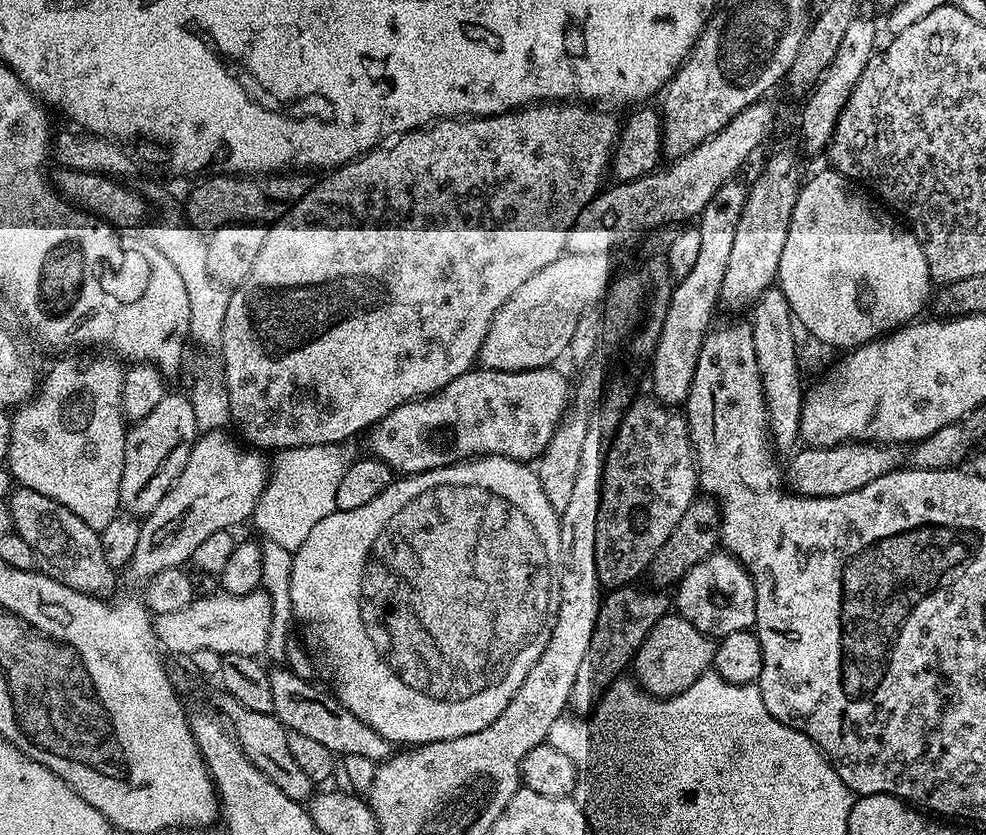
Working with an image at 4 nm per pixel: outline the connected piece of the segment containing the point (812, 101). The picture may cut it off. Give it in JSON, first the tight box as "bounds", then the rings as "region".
{"bounds":[800,14,877,153],"region":[[[858,14],[850,22],[846,35],[842,38],[842,46],[838,46],[838,52],[834,54],[832,63],[817,81],[814,88],[807,93],[808,101],[800,112],[800,140],[808,152],[823,153],[832,143],[832,135],[836,129],[838,118],[858,82],[862,78],[862,70],[870,62],[873,52],[877,51],[876,24],[870,17]]]}

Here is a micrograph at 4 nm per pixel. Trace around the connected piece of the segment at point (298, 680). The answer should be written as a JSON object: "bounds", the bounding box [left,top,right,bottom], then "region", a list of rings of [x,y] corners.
{"bounds":[269,666,392,762],"region":[[[286,666],[269,669],[270,690],[272,694],[272,714],[291,733],[303,734],[311,738],[338,756],[360,755],[375,762],[382,762],[391,755],[392,746],[387,740],[377,734],[372,727],[366,726],[357,716],[346,711],[336,714],[324,703],[306,698],[303,694],[307,681],[300,676],[294,676]]]}

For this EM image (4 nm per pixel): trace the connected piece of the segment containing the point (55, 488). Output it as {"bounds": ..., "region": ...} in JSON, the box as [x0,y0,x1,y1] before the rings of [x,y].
{"bounds":[6,354,128,533],"region":[[[64,354],[53,359],[56,361],[36,395],[11,413],[6,467],[17,485],[55,496],[86,526],[101,533],[121,511],[120,487],[128,437],[120,411],[124,368],[111,355],[88,355],[92,354]]]}

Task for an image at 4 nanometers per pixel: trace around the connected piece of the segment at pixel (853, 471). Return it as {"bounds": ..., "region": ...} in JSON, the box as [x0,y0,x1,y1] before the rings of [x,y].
{"bounds":[786,442,901,496],"region":[[[871,442],[835,444],[833,448],[804,446],[791,453],[788,468],[786,464],[786,484],[801,496],[850,494],[893,471],[901,463],[900,452],[899,447]]]}

